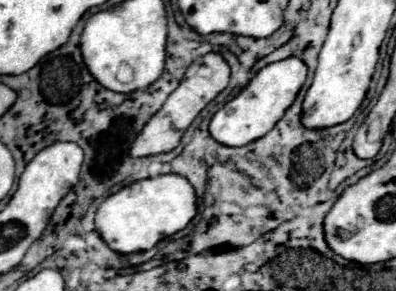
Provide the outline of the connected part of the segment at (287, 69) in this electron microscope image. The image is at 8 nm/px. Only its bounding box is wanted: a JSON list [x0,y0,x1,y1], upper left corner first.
[210,57,308,147]

